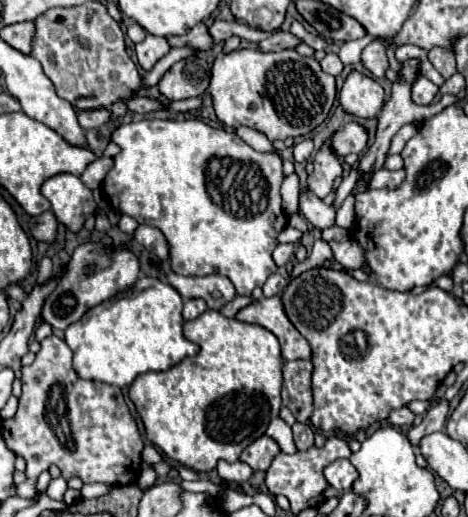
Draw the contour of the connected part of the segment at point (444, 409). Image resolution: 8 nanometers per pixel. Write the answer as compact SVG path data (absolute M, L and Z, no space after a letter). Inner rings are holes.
M441 398L439 402L435 402L425 418L407 430L407 436L409 436L409 442L413 446L417 446L417 440L421 440L421 436L427 436L429 432L437 432L437 430L443 430L445 428L445 420L447 420L447 412L449 412L449 402L445 398Z

